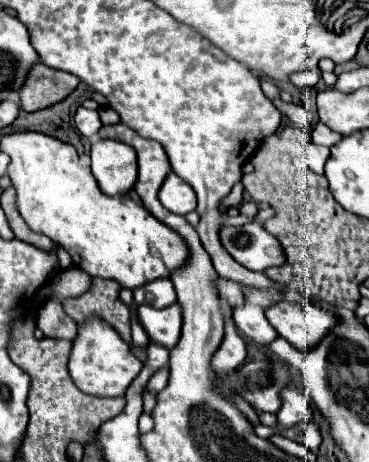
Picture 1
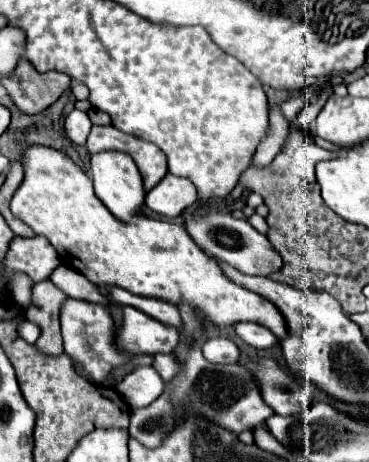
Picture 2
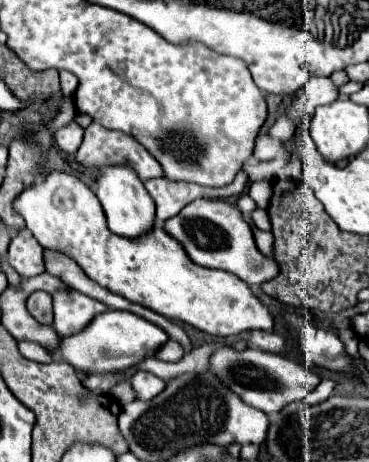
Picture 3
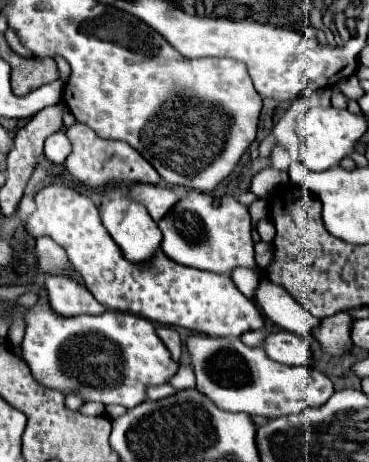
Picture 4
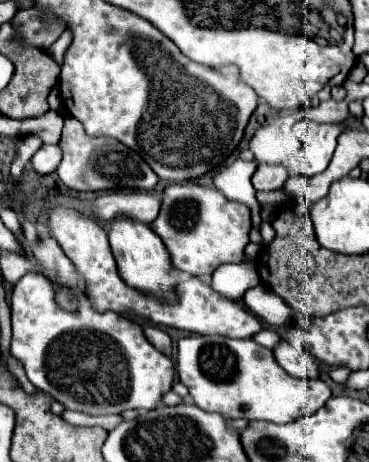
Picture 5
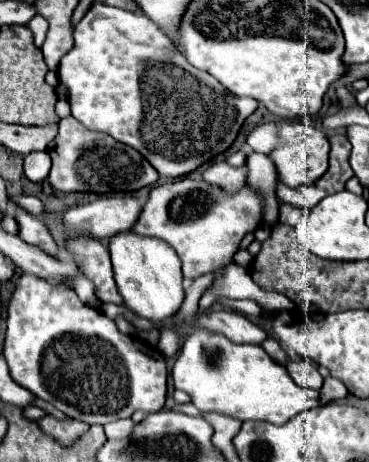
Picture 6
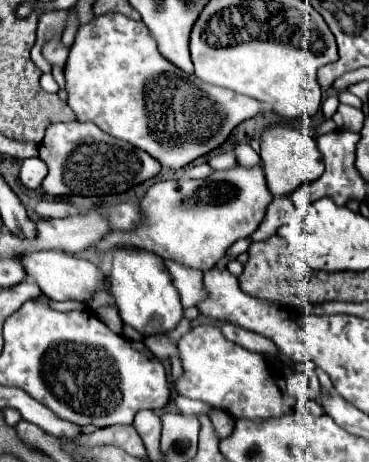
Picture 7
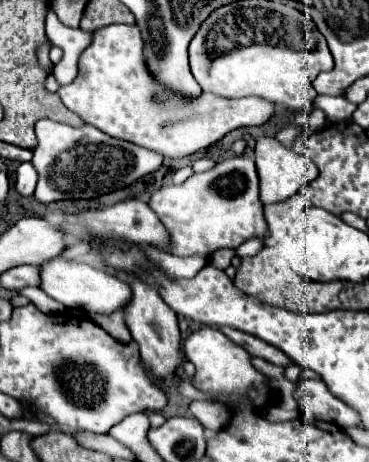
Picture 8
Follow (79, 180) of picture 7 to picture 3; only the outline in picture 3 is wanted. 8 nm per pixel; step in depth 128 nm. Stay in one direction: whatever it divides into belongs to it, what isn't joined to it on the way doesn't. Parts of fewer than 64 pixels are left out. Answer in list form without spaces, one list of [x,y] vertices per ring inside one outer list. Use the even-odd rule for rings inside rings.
[[[90,124],[84,130],[84,140],[76,152],[76,162],[80,166],[86,168],[104,168],[104,166],[128,166],[132,168],[140,180],[148,180],[148,178],[160,178],[162,168],[160,164],[146,152],[146,148],[142,148],[142,144],[136,144],[136,140],[132,136],[126,136],[124,132],[116,132],[116,130],[106,130],[100,124]]]

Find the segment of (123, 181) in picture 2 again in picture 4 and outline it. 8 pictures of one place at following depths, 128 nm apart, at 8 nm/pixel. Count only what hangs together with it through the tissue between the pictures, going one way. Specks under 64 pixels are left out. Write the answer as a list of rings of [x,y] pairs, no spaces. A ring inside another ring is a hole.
[[[122,188],[110,190],[110,200],[100,206],[100,216],[102,216],[102,224],[106,226],[106,230],[114,238],[114,242],[120,246],[126,260],[130,260],[134,264],[142,264],[142,262],[148,262],[150,256],[156,256],[156,252],[160,250],[160,242],[162,242],[160,228],[148,216],[148,212],[144,210],[142,204],[128,200],[128,196]]]

